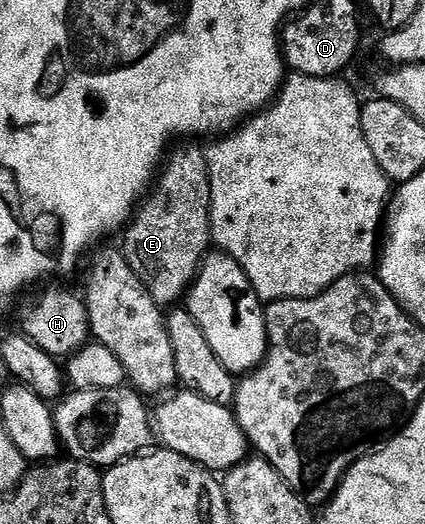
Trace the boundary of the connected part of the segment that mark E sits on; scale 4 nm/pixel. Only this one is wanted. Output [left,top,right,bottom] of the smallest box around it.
[121,146,212,308]

